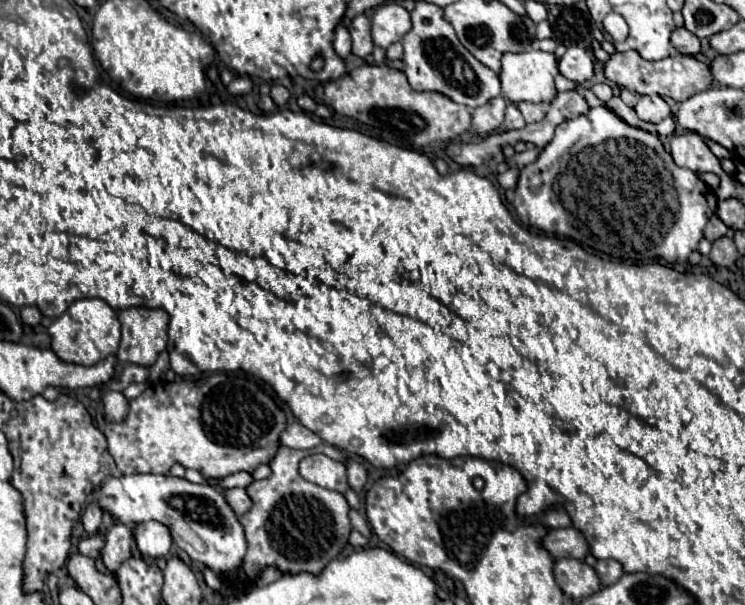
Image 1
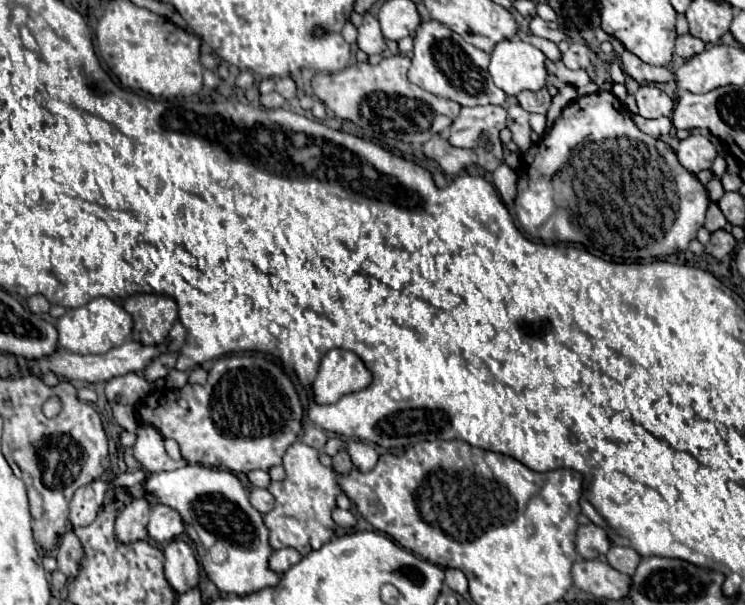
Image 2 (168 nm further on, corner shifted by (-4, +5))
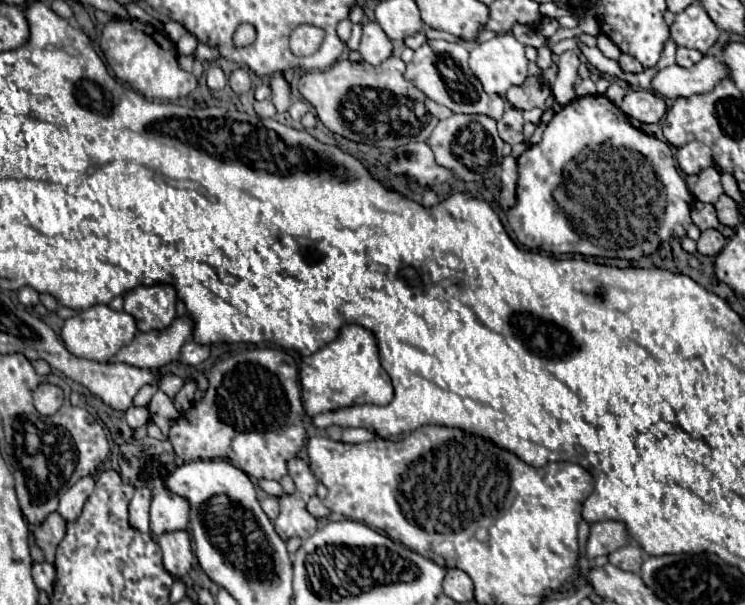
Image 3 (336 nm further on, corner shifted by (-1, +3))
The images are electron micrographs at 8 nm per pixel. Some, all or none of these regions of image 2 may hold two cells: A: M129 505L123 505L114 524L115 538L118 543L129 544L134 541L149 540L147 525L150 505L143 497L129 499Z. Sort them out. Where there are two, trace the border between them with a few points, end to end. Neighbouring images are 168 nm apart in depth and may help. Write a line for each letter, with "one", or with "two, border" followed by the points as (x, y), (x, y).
A: one

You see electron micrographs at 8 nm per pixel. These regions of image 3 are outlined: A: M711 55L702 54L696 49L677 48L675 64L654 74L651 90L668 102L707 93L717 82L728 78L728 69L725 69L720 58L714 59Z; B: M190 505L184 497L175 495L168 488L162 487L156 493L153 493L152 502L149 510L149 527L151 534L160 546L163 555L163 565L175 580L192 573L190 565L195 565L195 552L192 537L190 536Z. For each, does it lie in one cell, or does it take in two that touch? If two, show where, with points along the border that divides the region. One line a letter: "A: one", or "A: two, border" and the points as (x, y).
A: two, border (704, 54), (689, 67), (680, 67), (674, 64)
B: two, border (187, 530), (167, 530), (155, 538)

